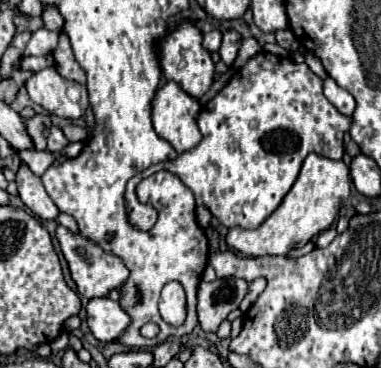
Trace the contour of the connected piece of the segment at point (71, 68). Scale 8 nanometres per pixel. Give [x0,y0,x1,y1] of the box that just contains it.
[53,28,85,84]

